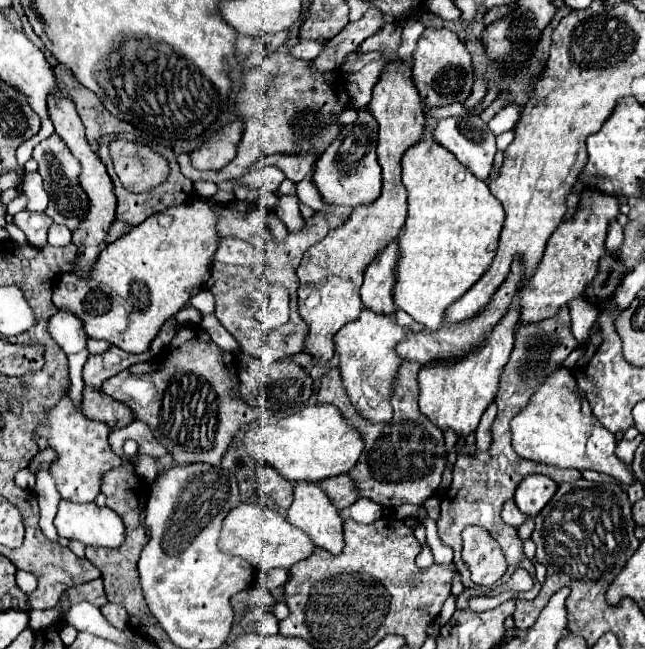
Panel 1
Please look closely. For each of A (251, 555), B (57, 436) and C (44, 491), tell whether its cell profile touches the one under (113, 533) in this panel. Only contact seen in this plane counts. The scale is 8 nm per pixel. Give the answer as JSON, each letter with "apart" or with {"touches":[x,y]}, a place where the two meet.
{"A":"apart","B":{"touches":[77,503]},"C":{"touches":[54,518]}}

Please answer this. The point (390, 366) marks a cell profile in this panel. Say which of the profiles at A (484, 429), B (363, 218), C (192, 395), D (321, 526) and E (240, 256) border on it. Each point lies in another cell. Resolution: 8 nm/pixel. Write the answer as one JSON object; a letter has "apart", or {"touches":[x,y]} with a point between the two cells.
{"A":"apart","B":{"touches":[341,327]},"C":"apart","D":"apart","E":"apart"}

